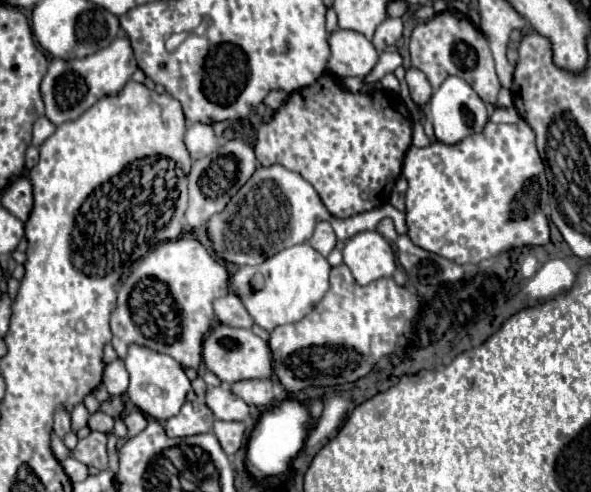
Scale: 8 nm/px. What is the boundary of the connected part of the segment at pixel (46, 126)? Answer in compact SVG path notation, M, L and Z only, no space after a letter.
M42 116L42 118L38 118L36 122L34 122L34 134L32 134L32 146L40 146L52 132L54 132L54 124L46 118L46 116Z

